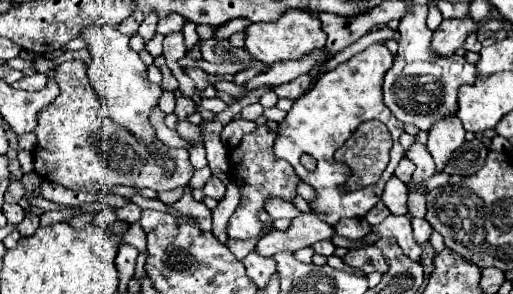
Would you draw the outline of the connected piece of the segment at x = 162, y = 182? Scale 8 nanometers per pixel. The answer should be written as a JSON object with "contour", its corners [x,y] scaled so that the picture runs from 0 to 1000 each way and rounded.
{"contour":[[[136,204],[109,231],[109,265],[117,293],[117,320],[90,367],[74,381],[70,497],[62,510],[66,531],[66,585],[94,619],[117,626],[136,646],[164,646],[191,667],[214,667],[222,633],[253,633],[253,639],[296,639],[304,653],[335,646],[347,633],[363,633],[378,592],[374,558],[366,544],[366,510],[339,503],[343,585],[335,605],[320,599],[320,578],[296,544],[288,510],[234,435],[222,408],[195,401],[187,374],[199,361],[179,313],[179,293],[168,265],[168,218],[160,204]]]}

